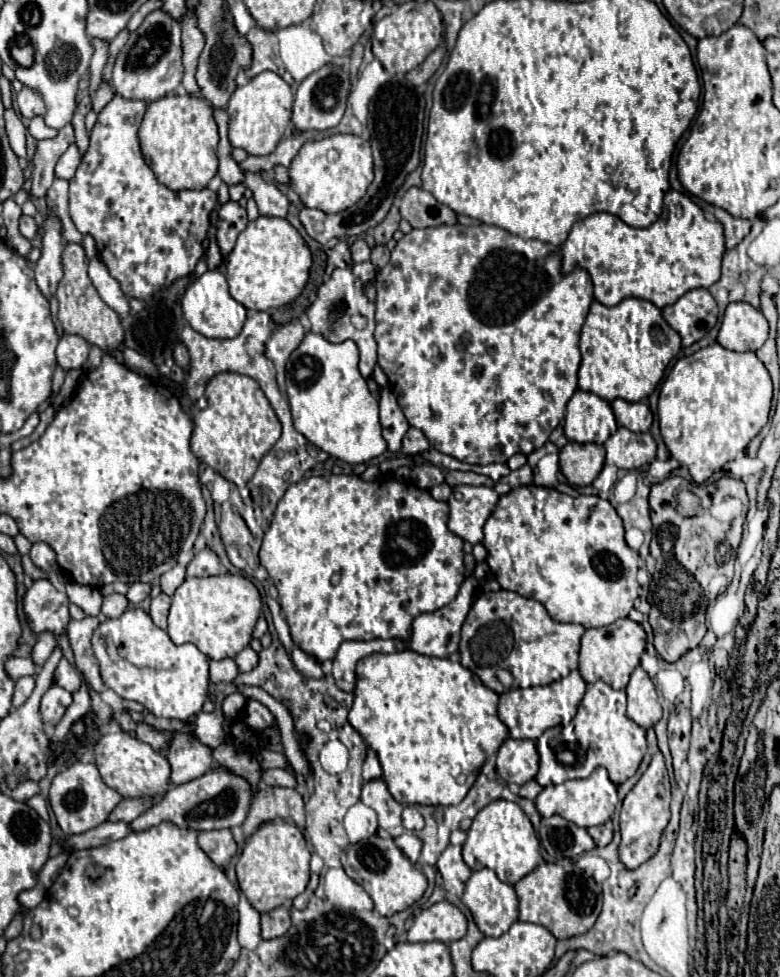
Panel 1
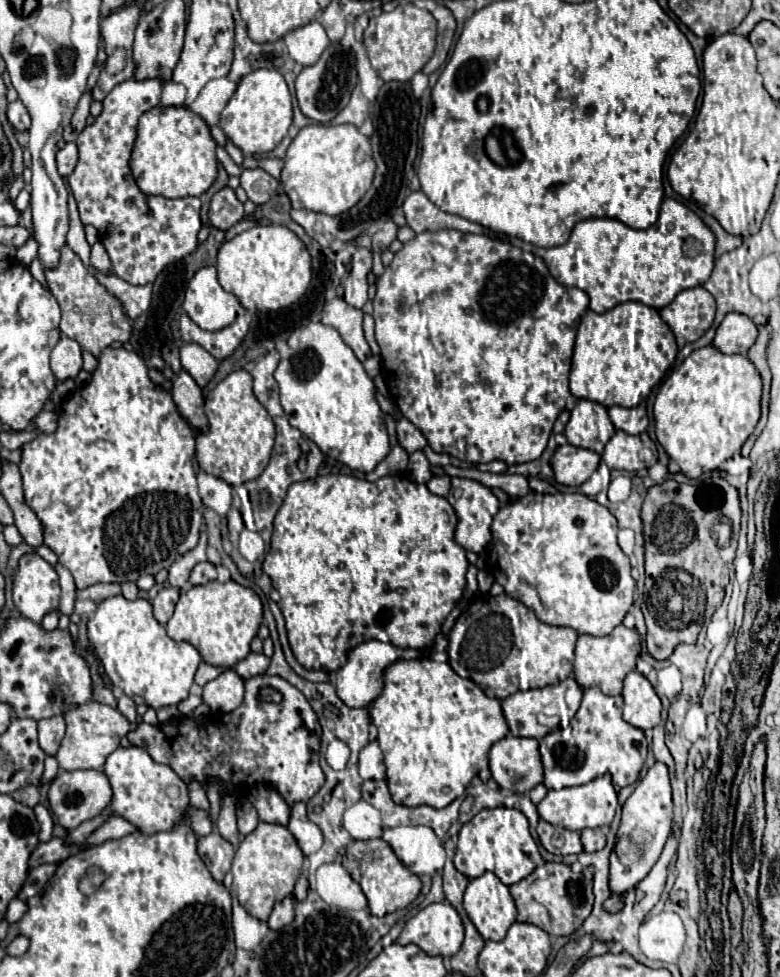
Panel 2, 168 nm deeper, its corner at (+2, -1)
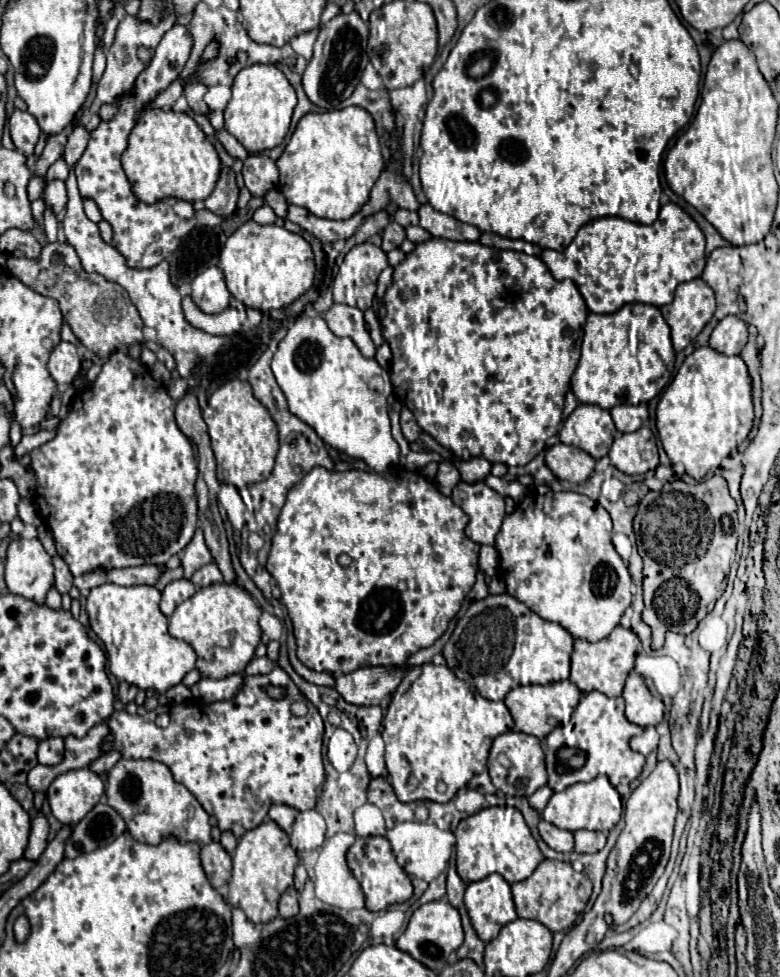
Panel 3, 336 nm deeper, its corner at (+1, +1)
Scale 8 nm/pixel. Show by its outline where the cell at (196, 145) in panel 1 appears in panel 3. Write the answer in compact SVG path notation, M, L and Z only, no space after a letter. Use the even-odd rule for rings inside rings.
M148 108L138 116L136 126L128 136L128 148L122 154L122 168L134 196L146 204L164 198L194 202L206 200L216 186L220 158L214 144L188 114L170 108Z

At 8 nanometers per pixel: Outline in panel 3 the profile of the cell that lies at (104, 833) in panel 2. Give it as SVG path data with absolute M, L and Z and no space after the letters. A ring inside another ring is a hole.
M98 802L84 820L72 826L72 834L64 844L64 856L76 858L80 854L92 852L96 848L108 846L126 830L122 816L108 806L106 802Z

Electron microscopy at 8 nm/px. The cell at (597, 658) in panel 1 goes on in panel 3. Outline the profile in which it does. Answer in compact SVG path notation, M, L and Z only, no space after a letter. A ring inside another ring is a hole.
M616 626L610 636L606 636L600 642L586 642L576 640L574 652L572 652L572 670L570 670L570 682L580 688L580 692L592 692L598 690L606 694L608 698L616 698L622 694L624 680L634 668L634 658L638 652L638 636L632 630L626 630L622 626Z

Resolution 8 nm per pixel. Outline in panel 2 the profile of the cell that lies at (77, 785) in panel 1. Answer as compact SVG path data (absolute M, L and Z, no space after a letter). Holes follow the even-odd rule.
M73 770L59 772L49 788L51 812L57 816L57 822L65 830L75 830L81 822L101 814L111 804L111 786L103 772L99 770Z

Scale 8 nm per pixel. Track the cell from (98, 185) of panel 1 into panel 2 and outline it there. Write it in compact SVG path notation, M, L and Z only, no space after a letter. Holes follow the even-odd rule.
M127 80L115 86L103 100L103 112L91 126L85 126L83 134L75 140L79 146L79 162L67 178L81 222L97 228L99 240L113 262L113 272L133 286L151 284L165 266L191 254L191 250L197 248L197 232L201 230L199 198L187 196L171 200L145 194L139 190L129 168L137 120L143 112L157 106L159 98L159 80Z

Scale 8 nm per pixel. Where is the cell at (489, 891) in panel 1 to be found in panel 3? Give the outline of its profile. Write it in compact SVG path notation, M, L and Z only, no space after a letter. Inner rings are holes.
M490 874L484 880L470 882L464 894L464 904L482 942L490 942L508 922L518 918L510 884L500 874Z

